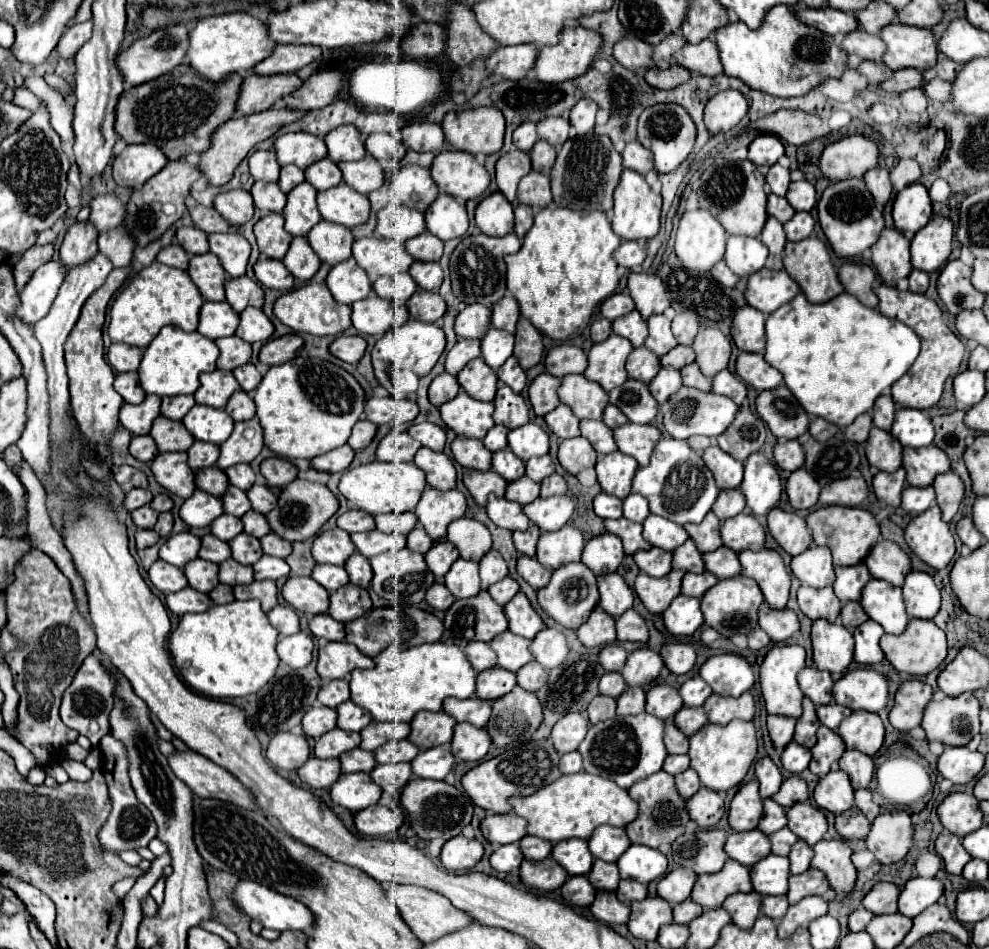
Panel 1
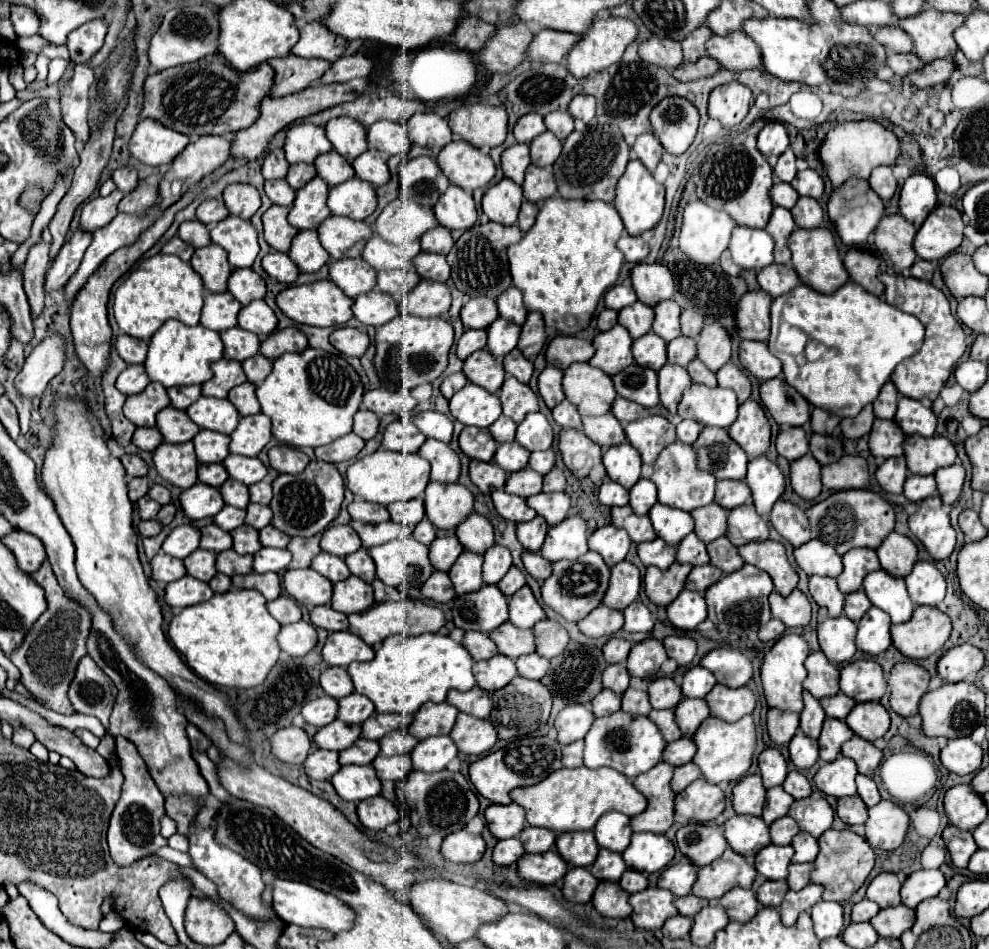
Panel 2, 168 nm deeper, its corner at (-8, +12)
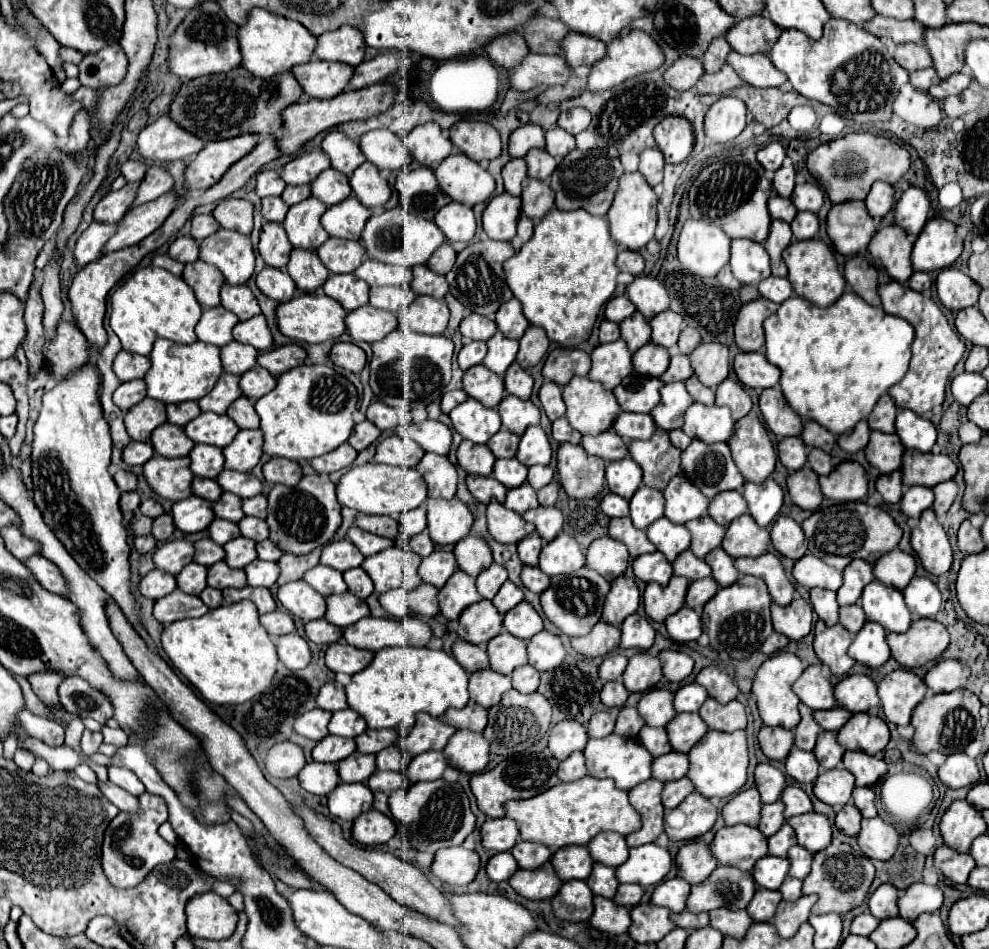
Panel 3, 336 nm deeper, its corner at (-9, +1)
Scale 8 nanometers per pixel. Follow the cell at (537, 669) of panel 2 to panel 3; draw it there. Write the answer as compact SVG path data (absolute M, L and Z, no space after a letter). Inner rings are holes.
M531 665L517 667L511 679L513 679L513 689L523 691L523 693L533 693L539 687L539 671L535 671L535 667Z

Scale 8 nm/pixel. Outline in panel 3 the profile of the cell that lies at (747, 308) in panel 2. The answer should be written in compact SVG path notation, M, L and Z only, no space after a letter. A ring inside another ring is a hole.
M757 299L743 305L735 321L735 343L741 351L761 351L765 345L763 321L777 311L777 305L767 299Z

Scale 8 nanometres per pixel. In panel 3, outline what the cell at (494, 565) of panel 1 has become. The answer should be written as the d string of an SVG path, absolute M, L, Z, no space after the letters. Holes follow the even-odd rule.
M491 563L489 569L485 569L477 577L477 591L481 593L483 599L493 599L499 591L499 587L507 581L507 571L499 563Z

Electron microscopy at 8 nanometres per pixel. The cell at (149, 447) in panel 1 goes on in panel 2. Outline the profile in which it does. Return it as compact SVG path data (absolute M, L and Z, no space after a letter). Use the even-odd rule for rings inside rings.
M136 428L134 436L132 436L132 444L136 448L148 450L148 452L154 452L160 442L162 442L162 436L160 436L158 428Z

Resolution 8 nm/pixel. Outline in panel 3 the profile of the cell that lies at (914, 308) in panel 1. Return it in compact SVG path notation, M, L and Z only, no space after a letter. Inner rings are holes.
M897 281L881 285L879 295L883 301L883 309L887 313L907 319L915 329L915 341L911 345L913 357L909 363L909 371L905 373L905 377L899 383L895 383L889 389L889 395L895 399L897 407L911 409L917 415L925 415L933 407L943 405L949 375L953 373L955 365L961 361L961 357L965 353L965 343L957 335L957 331L951 329L951 325L947 323L945 315L939 309L939 305L931 297L925 297L923 293L913 291L911 287L901 285Z

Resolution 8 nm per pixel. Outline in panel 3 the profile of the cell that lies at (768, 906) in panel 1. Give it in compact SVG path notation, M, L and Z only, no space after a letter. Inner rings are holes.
M759 887L753 895L747 911L753 917L753 921L773 921L775 913L777 913L777 905L781 903L781 899L783 897L779 891Z

